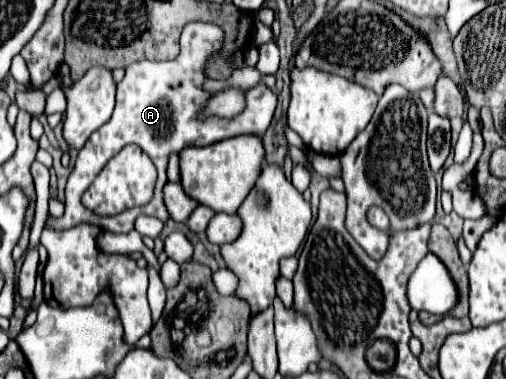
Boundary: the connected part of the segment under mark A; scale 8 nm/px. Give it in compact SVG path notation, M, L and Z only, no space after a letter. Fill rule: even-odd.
M191 22L183 30L181 54L175 60L165 60L165 62L139 60L125 68L125 76L117 84L117 104L115 104L113 116L107 124L103 124L99 130L95 130L89 136L89 140L85 142L85 146L79 150L75 168L73 168L67 188L65 188L65 214L63 214L63 218L51 218L47 222L49 228L65 230L65 228L71 228L85 220L85 222L91 222L103 230L127 234L129 230L133 230L133 222L139 214L155 216L165 222L165 220L169 220L169 214L165 210L161 190L167 182L165 170L167 170L169 152L179 152L191 144L193 146L209 146L213 142L221 142L225 138L243 136L243 134L253 134L253 136L265 134L265 130L271 124L275 106L277 106L277 96L263 84L257 84L251 90L247 90L247 106L235 120L219 120L219 118L199 120L199 112L203 110L207 98L211 96L209 92L205 92L201 88L201 84L205 80L203 68L205 68L207 58L213 56L217 50L221 50L221 44L223 44L223 30L219 26L207 24L207 22ZM125 144L139 144L153 160L153 164L157 168L157 184L155 184L153 198L143 207L119 212L119 216L97 216L83 206L81 196L91 186L95 176L105 168L109 158L113 158Z

